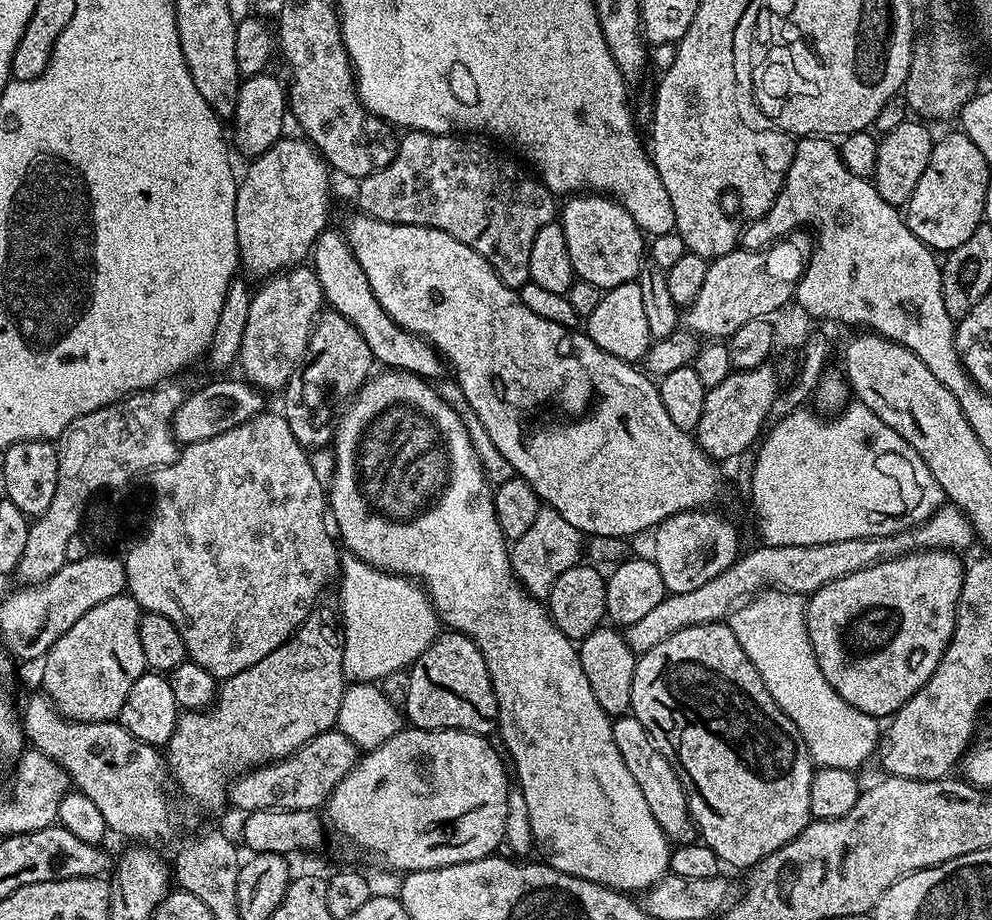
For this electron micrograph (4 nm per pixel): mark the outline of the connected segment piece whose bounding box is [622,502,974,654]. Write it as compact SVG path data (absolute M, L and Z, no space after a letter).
M948 502L916 527L889 536L850 538L818 546L759 546L760 548L754 549L753 552L745 551L725 572L706 582L706 586L698 586L698 590L666 594L662 602L658 602L658 606L650 610L650 614L644 615L629 628L623 629L622 635L625 644L633 652L643 654L654 650L658 642L666 642L670 634L686 626L723 621L733 609L755 597L752 595L763 588L781 588L784 592L811 594L846 574L869 568L881 560L893 560L895 556L904 556L907 552L921 550L951 550L960 554L963 553L963 548L971 546L972 540L974 544L972 524L966 514L961 508Z

